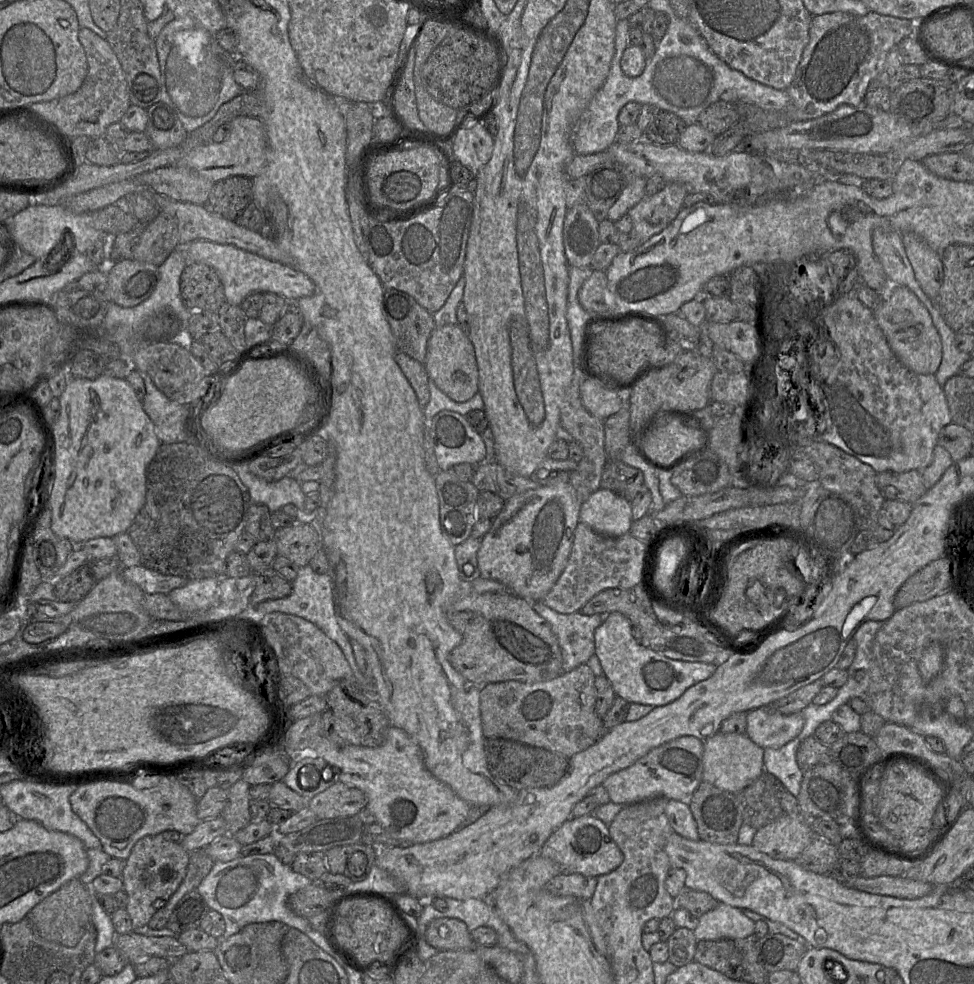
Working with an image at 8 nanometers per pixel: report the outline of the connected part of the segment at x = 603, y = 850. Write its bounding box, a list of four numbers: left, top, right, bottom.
[539,815,623,877]

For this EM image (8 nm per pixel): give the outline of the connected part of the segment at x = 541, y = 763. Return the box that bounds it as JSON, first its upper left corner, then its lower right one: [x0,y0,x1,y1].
[484,737,569,791]

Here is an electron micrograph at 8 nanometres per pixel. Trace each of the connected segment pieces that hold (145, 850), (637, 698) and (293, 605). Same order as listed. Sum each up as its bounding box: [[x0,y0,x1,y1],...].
[[121,834,189,928],[594,612,717,704],[251,565,375,695]]

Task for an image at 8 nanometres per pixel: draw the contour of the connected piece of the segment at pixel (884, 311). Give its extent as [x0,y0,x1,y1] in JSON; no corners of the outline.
[871,285,942,374]

